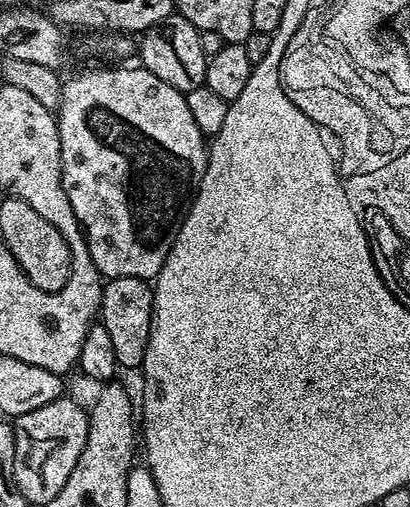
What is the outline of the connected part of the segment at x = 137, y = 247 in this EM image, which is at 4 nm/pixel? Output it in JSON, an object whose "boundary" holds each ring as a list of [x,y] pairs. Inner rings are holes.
{"boundary":[[[118,65],[115,71],[86,71],[83,75],[78,75],[75,79],[66,79],[62,84],[62,100],[58,106],[56,112],[56,118],[58,121],[58,132],[60,133],[60,153],[62,154],[62,184],[64,189],[68,193],[68,201],[72,201],[72,213],[76,213],[79,223],[85,225],[87,228],[98,226],[98,231],[87,230],[85,232],[86,241],[90,244],[90,252],[92,253],[92,261],[96,261],[96,269],[107,279],[112,280],[116,277],[136,277],[137,279],[145,279],[147,281],[153,281],[158,278],[160,269],[164,265],[164,261],[168,257],[170,247],[174,243],[174,236],[176,229],[182,224],[183,219],[190,211],[190,204],[194,202],[194,192],[202,183],[202,178],[206,172],[206,160],[208,158],[208,143],[204,138],[200,125],[196,125],[196,121],[192,118],[192,113],[188,109],[188,101],[185,94],[181,91],[177,91],[172,85],[168,85],[168,81],[160,81],[160,77],[156,77],[156,73],[152,73],[146,67],[141,65],[135,65],[135,67],[122,67],[126,65]],[[114,203],[123,211],[124,214],[130,215],[130,219],[114,219]]]}

